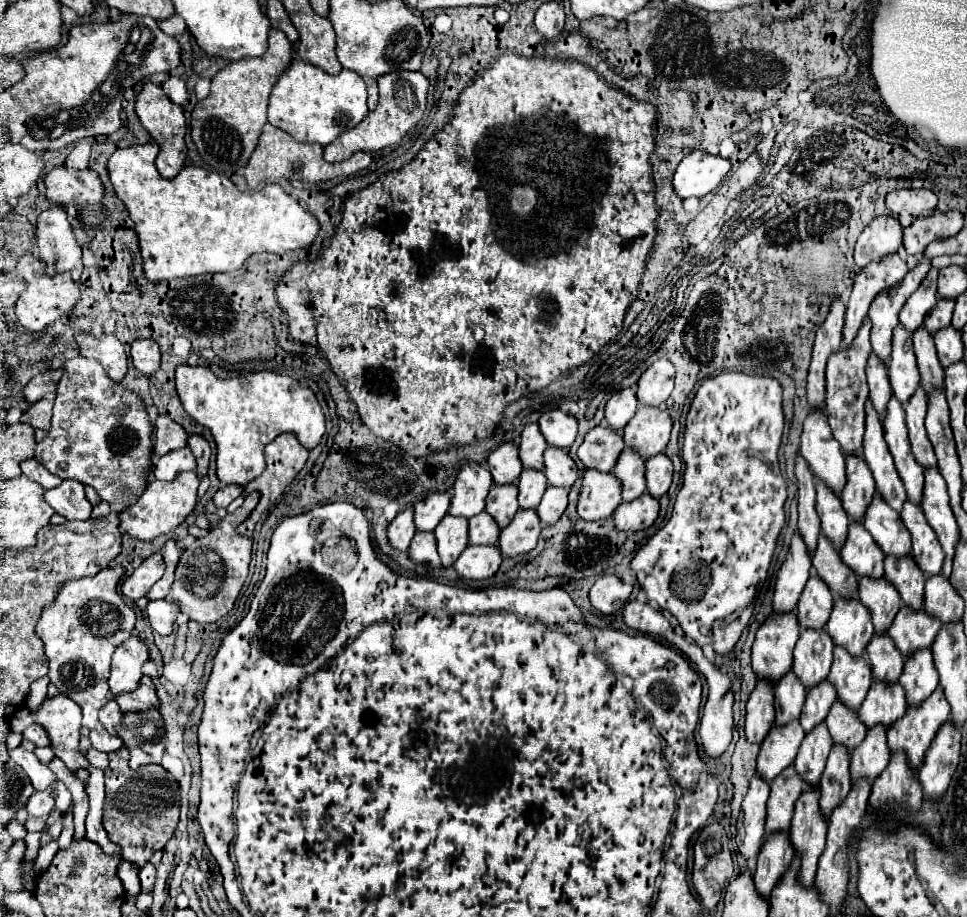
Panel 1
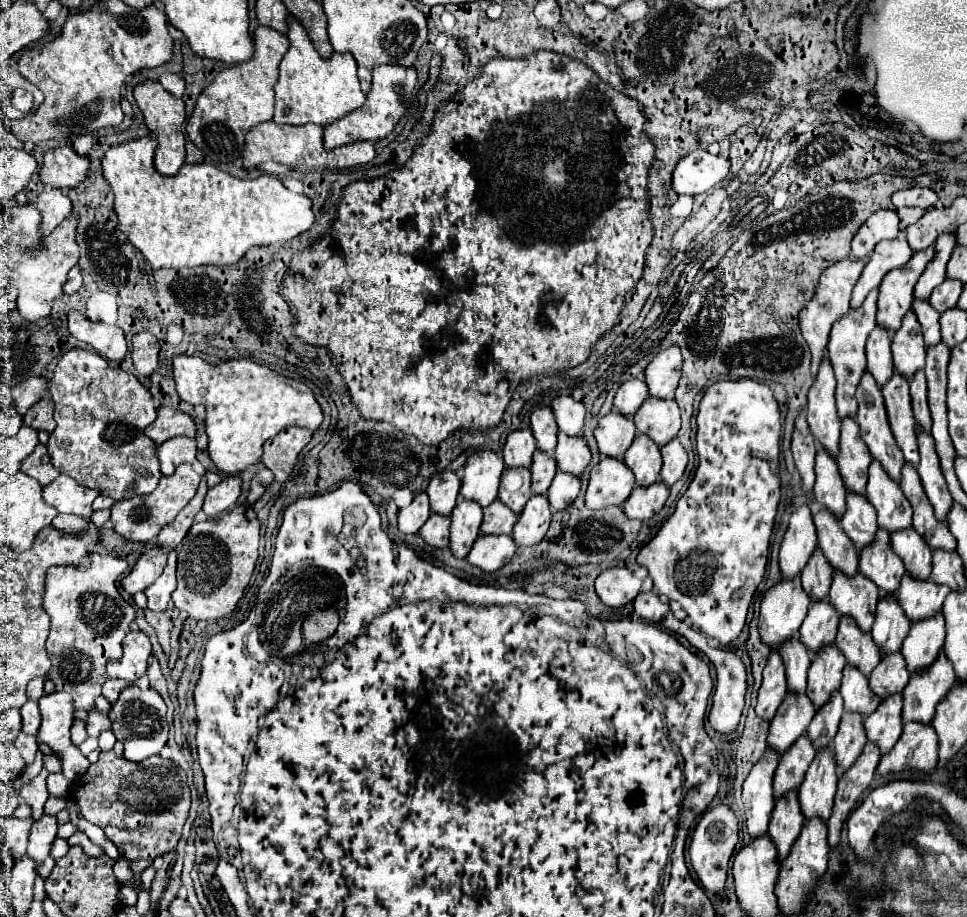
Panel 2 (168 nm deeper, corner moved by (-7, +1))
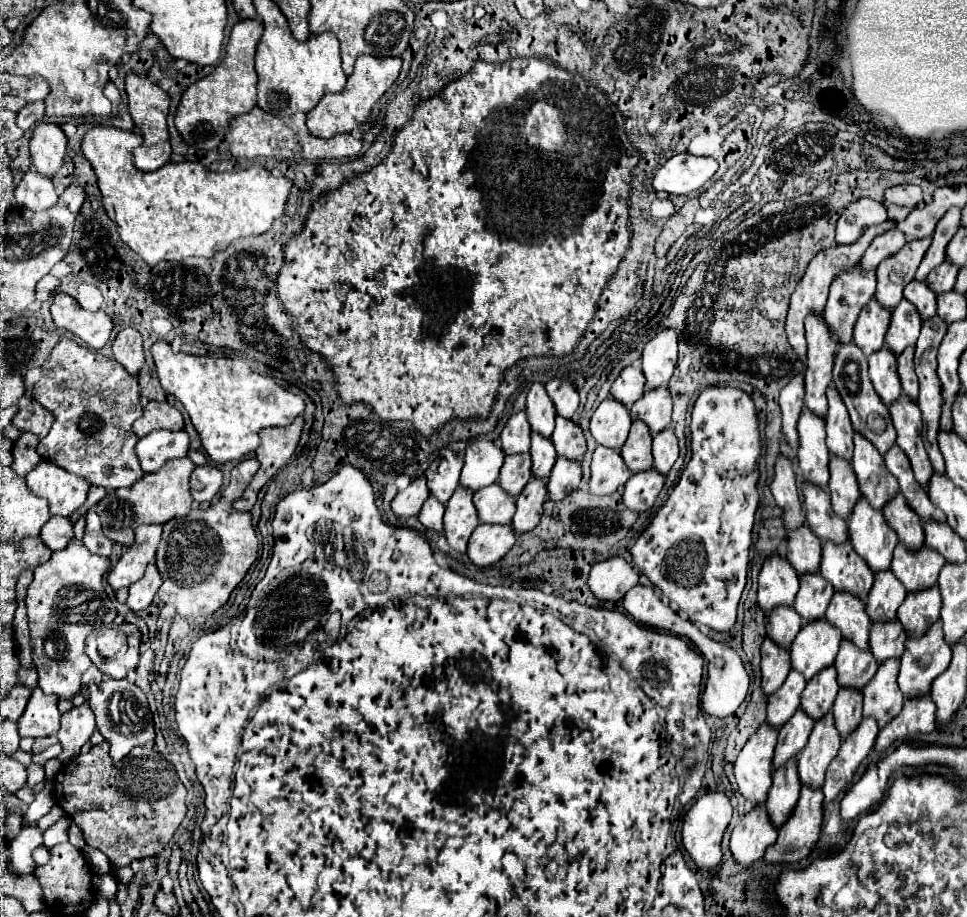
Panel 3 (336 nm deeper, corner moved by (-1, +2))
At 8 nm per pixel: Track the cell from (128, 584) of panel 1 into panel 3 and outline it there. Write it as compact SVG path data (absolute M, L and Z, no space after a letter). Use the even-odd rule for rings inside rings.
M156 524L156 526L140 526L140 530L136 530L134 544L124 550L118 564L110 570L110 574L106 578L108 584L114 590L124 588L124 586L128 588L130 584L134 584L136 580L142 578L146 566L156 556L160 536L162 536L162 526L160 524Z

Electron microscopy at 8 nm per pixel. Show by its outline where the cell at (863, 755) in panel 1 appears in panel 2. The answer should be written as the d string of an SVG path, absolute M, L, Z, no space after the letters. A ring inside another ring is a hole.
M894 695L892 699L882 701L874 711L874 715L866 717L864 721L868 741L874 743L882 755L886 755L902 735L900 711L902 711L902 697Z

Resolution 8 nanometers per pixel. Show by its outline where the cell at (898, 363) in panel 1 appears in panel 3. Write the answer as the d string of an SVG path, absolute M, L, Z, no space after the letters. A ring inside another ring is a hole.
M902 298L902 302L892 310L892 322L886 334L886 346L894 354L900 354L906 346L914 346L920 334L920 326L922 318L916 306L912 306L912 302Z

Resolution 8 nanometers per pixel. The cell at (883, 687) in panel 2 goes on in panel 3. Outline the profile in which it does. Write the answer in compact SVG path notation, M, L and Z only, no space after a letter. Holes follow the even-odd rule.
M872 622L868 644L878 662L884 662L888 658L900 658L904 652L906 634L900 622Z

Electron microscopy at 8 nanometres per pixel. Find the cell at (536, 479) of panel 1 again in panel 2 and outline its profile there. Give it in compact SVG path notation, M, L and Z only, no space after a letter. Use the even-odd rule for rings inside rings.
M536 449L534 461L532 461L532 493L534 495L546 495L554 475L556 475L556 461L548 453Z

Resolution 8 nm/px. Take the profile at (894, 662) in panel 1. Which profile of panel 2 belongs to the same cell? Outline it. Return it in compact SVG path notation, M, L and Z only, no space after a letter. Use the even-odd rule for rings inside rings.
M888 595L880 599L876 609L876 621L872 625L872 639L878 645L882 655L898 653L902 647L902 641L906 639L910 631L910 621L902 613L902 607L898 605L896 595Z

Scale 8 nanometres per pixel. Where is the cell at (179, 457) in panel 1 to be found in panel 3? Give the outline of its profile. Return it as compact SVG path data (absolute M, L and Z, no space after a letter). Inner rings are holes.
M154 430L152 434L146 434L146 438L140 438L134 446L134 452L140 460L140 468L150 474L162 468L166 460L182 458L186 456L190 446L190 438L184 430L172 432L172 430Z

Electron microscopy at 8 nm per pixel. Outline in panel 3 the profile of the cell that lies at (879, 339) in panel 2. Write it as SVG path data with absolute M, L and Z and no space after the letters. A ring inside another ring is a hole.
M872 298L868 306L860 310L860 316L856 320L854 334L852 334L856 346L866 356L874 354L876 350L880 350L880 346L884 346L884 336L888 332L888 326L890 326L890 310L882 308L880 302Z

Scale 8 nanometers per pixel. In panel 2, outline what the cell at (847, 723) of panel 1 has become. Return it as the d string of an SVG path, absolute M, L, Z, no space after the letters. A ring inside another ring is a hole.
M850 665L844 667L840 695L844 699L846 713L858 713L866 717L866 715L872 715L880 705L880 699L874 697L874 693L868 689L868 681L862 677L862 673Z

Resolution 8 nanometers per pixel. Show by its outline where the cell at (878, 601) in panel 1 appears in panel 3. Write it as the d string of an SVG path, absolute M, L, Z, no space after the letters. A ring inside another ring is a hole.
M864 496L852 508L848 534L854 550L868 562L874 572L886 570L890 566L894 546L898 544L896 532L888 526L880 510L872 510L872 506L868 506Z

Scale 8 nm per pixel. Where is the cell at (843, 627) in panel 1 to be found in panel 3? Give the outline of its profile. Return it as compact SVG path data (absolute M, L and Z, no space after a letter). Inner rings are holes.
M850 540L844 542L844 546L836 546L834 542L822 544L820 574L832 582L834 590L852 592L862 600L868 596L874 582L874 572L864 566L864 558L852 550Z

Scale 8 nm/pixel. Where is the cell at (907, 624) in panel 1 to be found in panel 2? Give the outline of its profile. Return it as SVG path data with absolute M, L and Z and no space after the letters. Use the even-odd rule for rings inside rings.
M904 575L898 589L898 603L904 609L906 617L912 623L918 623L922 619L938 615L948 593L948 587L940 587L932 581L918 581L910 575Z

